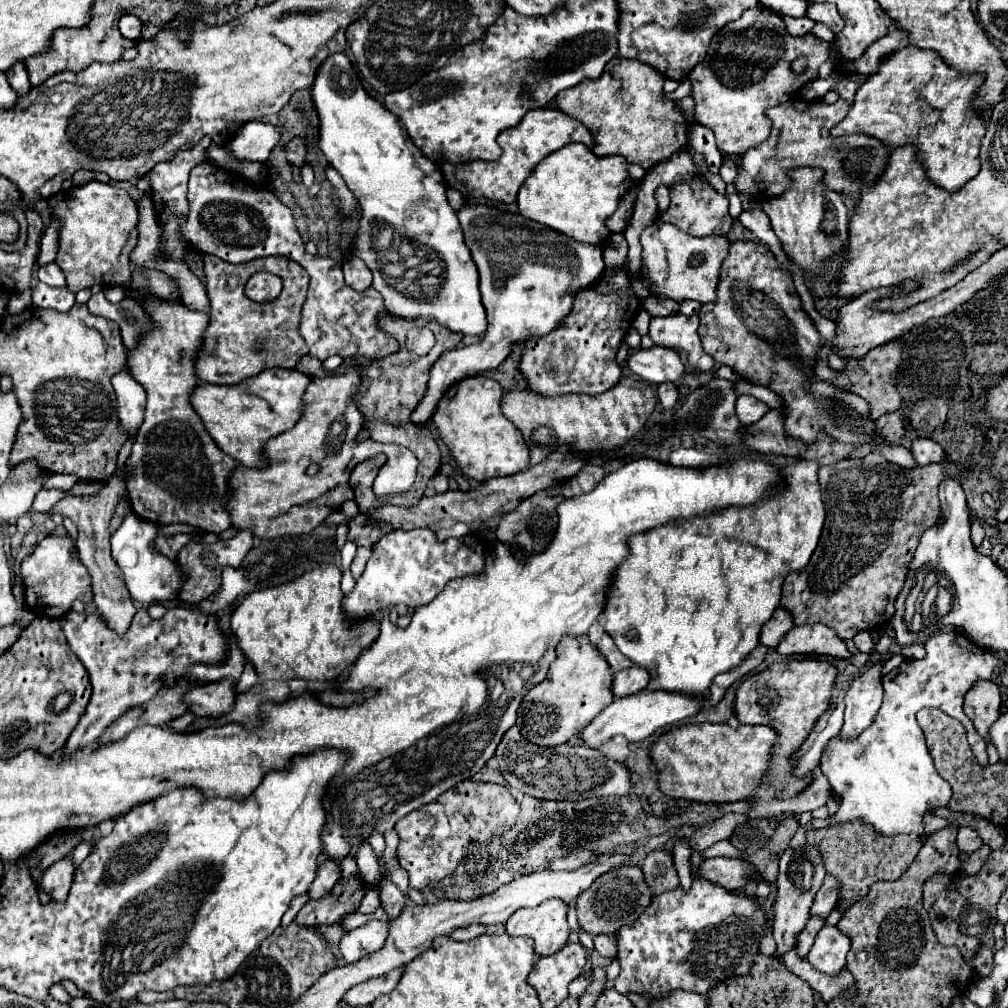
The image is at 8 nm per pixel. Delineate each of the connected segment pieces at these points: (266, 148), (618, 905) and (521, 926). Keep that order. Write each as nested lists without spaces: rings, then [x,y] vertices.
[[[246,122],[246,124],[240,126],[240,130],[236,132],[236,136],[224,148],[230,152],[230,156],[236,162],[266,162],[268,152],[274,148],[274,144],[278,140],[280,140],[278,128],[274,128],[270,124],[264,124],[264,122]]]
[[[624,866],[616,868],[616,872],[600,876],[588,890],[584,890],[576,900],[578,910],[578,922],[582,930],[590,934],[614,934],[626,924],[632,924],[640,912],[650,904],[650,890],[644,882],[644,874],[640,868]]]
[[[544,900],[536,908],[520,908],[506,920],[506,932],[510,936],[532,938],[536,956],[556,954],[570,934],[566,908],[568,904],[562,900]]]

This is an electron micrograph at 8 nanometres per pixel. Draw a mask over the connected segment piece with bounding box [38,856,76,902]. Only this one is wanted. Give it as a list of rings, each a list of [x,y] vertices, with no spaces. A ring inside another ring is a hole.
[[[72,856],[60,860],[60,864],[52,864],[52,868],[48,868],[44,872],[44,878],[40,880],[38,888],[46,890],[54,900],[62,902],[68,896],[68,890],[72,886],[74,880],[74,862]]]

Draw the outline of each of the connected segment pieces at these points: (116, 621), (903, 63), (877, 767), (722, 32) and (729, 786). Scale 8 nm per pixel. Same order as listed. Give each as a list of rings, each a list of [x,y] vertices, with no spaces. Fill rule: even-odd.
[[[110,476],[108,482],[102,486],[102,490],[98,494],[92,496],[66,496],[64,500],[60,500],[60,504],[56,504],[56,508],[52,508],[52,512],[60,512],[62,516],[68,516],[76,528],[78,528],[78,552],[80,552],[80,560],[82,564],[88,568],[90,576],[92,576],[92,590],[94,590],[94,604],[100,612],[100,616],[104,618],[104,622],[108,624],[110,630],[114,630],[116,634],[124,634],[132,622],[132,616],[136,614],[136,608],[132,604],[132,598],[128,596],[128,590],[124,588],[124,578],[120,576],[120,568],[116,568],[112,564],[112,556],[110,556],[110,548],[108,548],[108,540],[110,540],[110,518],[114,514],[114,508],[118,504],[118,500],[126,494],[126,480],[118,480],[116,476]]]
[[[906,46],[900,52],[888,56],[882,62],[880,70],[858,88],[848,116],[836,128],[832,128],[832,136],[866,134],[880,140],[890,150],[910,144],[916,148],[916,160],[924,166],[928,180],[946,192],[956,192],[980,170],[978,154],[980,140],[986,132],[986,122],[972,110],[970,100],[982,80],[984,78],[980,74],[960,74],[954,68],[948,68],[948,64],[944,64],[944,60],[936,56],[936,52]]]
[[[940,632],[924,642],[926,656],[922,660],[904,658],[898,666],[898,674],[888,672],[882,677],[884,690],[882,708],[874,722],[856,738],[844,740],[840,734],[830,738],[822,754],[822,772],[828,778],[836,796],[842,798],[832,824],[844,820],[860,820],[872,824],[886,836],[896,834],[922,834],[922,814],[946,806],[950,800],[950,784],[942,780],[932,766],[932,758],[926,750],[924,732],[916,722],[920,708],[940,708],[944,714],[956,718],[968,736],[968,744],[980,766],[988,766],[986,742],[972,728],[972,722],[962,710],[964,692],[976,680],[990,680],[994,668],[1000,664],[998,656],[978,648],[960,632]]]
[[[762,4],[756,8],[746,10],[738,20],[722,26],[708,48],[706,60],[700,62],[690,74],[688,80],[692,82],[692,98],[696,102],[696,122],[704,128],[710,128],[716,136],[716,146],[724,154],[744,154],[750,148],[756,148],[770,136],[770,126],[764,108],[770,108],[774,104],[790,100],[792,94],[796,94],[806,82],[812,82],[816,78],[818,66],[826,62],[830,56],[830,44],[818,40],[812,32],[808,36],[788,36],[784,22],[780,16],[776,16],[772,10],[764,8]],[[796,58],[806,58],[806,70],[802,74],[792,72],[792,62]]]
[[[688,724],[664,732],[650,748],[650,760],[658,768],[658,788],[670,798],[684,798],[694,802],[736,802],[748,798],[748,794],[760,786],[764,772],[768,770],[770,750],[776,740],[776,732],[768,726],[728,726],[728,724]]]

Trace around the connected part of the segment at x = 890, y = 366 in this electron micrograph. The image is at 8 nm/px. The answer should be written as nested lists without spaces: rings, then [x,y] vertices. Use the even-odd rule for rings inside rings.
[[[894,340],[894,342],[884,344],[884,346],[876,346],[866,356],[848,360],[846,368],[842,372],[838,372],[836,380],[832,380],[832,384],[836,388],[840,388],[840,390],[846,390],[846,392],[862,396],[870,406],[868,418],[870,420],[878,420],[882,414],[896,412],[900,408],[900,404],[902,404],[902,398],[898,396],[896,382],[894,382],[896,380],[894,374],[898,372],[898,364],[902,360],[900,354],[902,354],[902,340]]]

